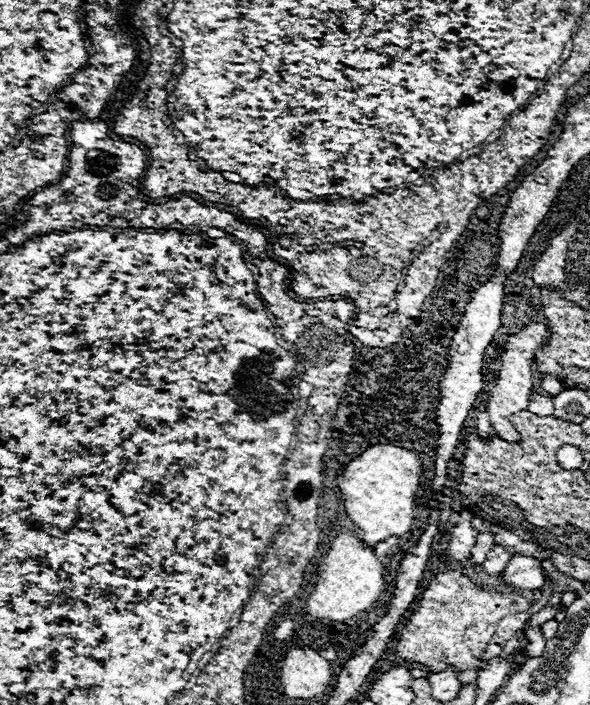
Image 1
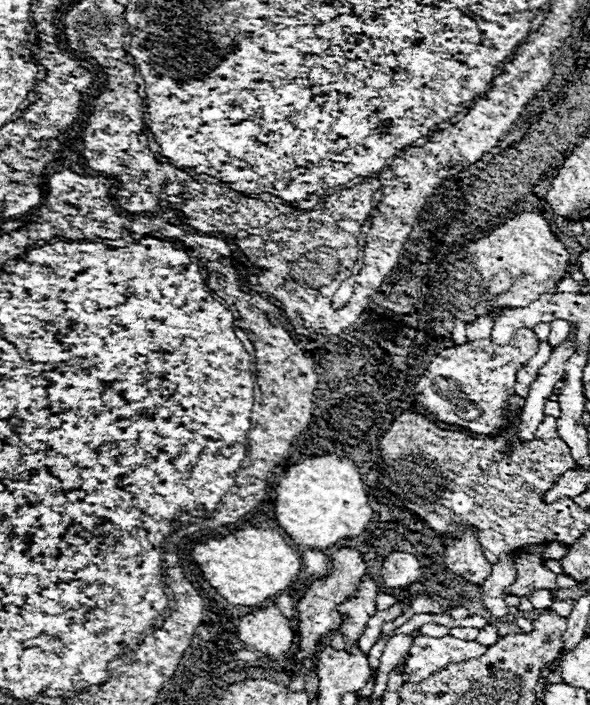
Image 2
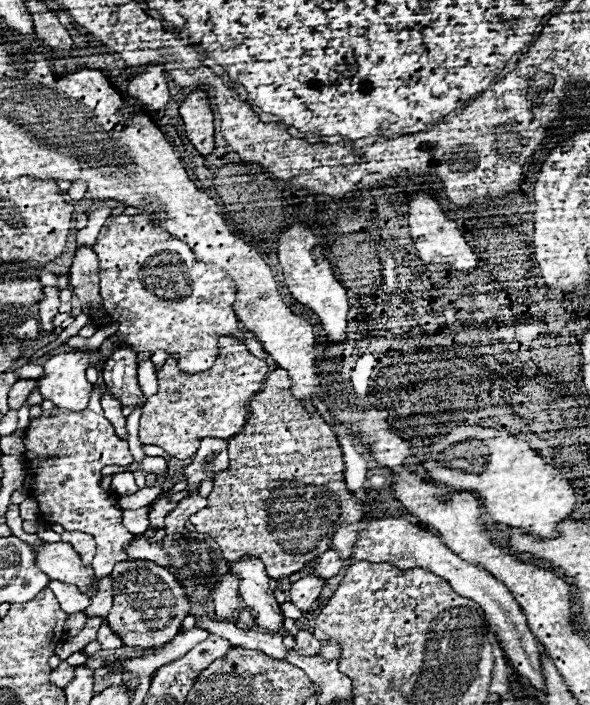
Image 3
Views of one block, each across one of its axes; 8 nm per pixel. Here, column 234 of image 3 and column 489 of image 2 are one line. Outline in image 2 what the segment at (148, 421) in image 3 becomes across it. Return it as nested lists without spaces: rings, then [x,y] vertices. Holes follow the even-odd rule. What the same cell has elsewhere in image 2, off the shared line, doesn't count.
[[[522,328],[506,346],[496,346],[486,338],[444,348],[416,382],[416,402],[440,422],[462,426],[478,436],[496,434],[504,426],[504,408],[514,394],[516,372],[528,364],[536,350],[538,340],[530,328]]]

